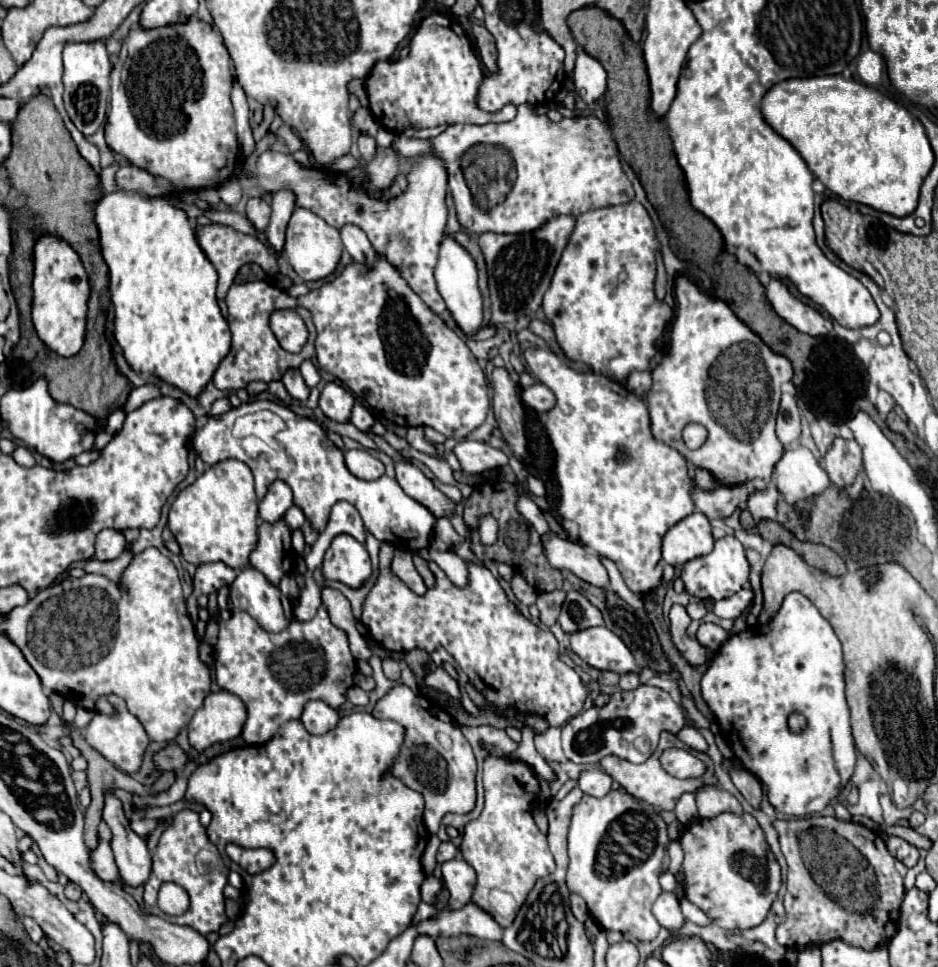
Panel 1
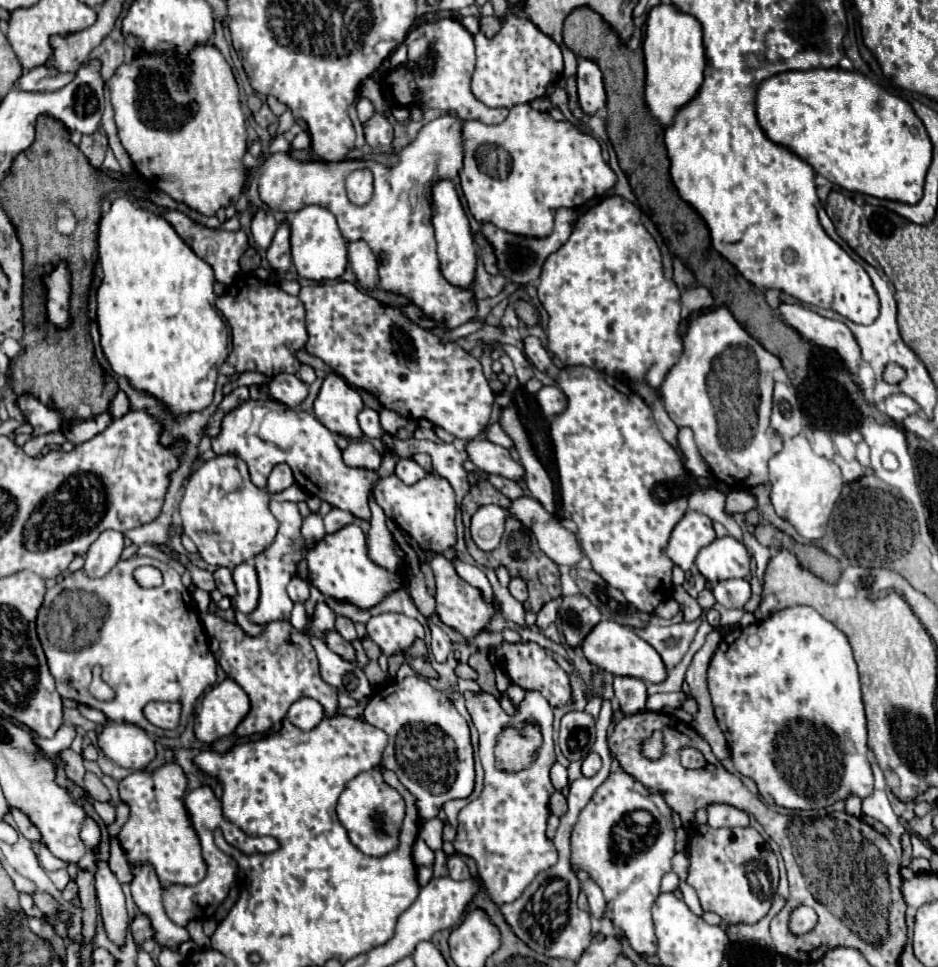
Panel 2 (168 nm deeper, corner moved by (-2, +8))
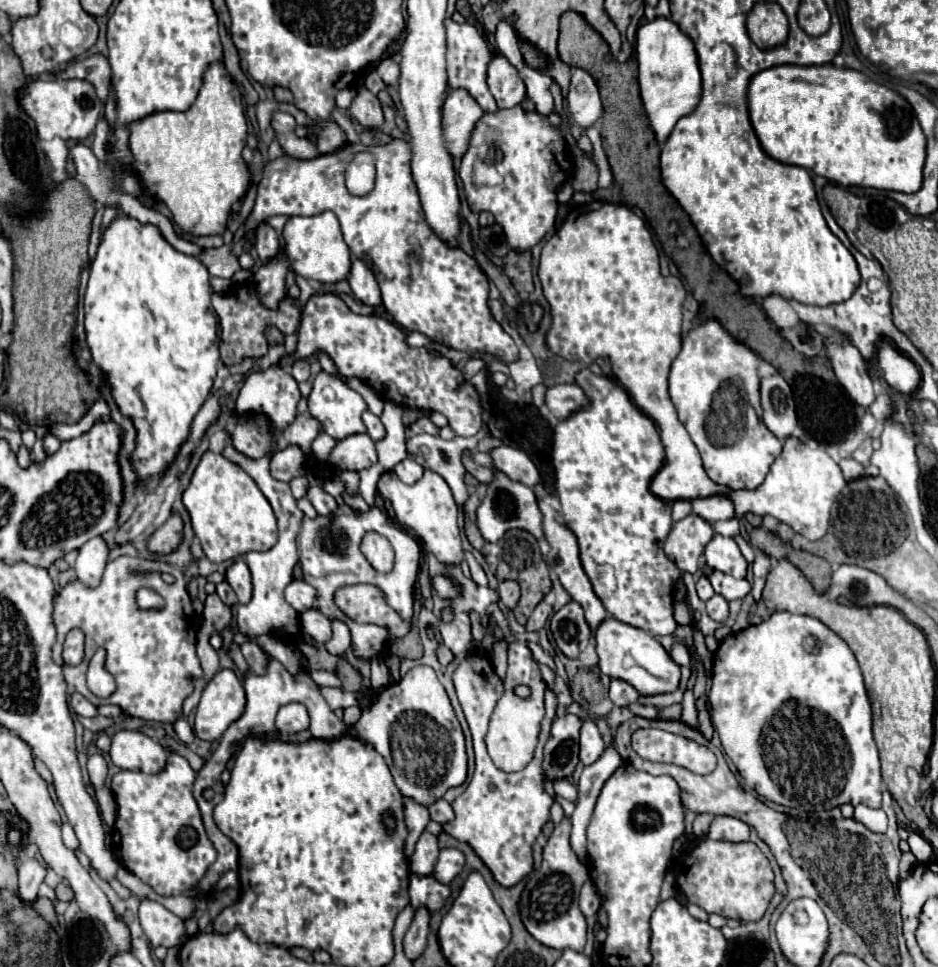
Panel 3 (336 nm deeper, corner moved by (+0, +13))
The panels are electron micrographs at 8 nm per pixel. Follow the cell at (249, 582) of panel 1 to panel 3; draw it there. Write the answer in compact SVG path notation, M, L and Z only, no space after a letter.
M238 559L234 561L228 569L226 569L226 581L232 585L232 589L236 591L238 595L238 603L244 605L248 603L248 599L252 597L252 577L250 577L250 571L248 571L248 565Z

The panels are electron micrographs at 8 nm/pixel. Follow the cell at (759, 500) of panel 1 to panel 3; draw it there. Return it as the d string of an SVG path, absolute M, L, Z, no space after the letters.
M712 495L704 499L692 499L692 513L704 517L708 523L714 521L730 521L736 517L736 511L732 507L732 499L726 495Z

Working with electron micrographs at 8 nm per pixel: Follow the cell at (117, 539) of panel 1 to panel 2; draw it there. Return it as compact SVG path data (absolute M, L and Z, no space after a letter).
M116 530L102 532L88 550L88 562L84 562L84 572L90 578L106 576L114 564L120 560L124 550L124 534Z

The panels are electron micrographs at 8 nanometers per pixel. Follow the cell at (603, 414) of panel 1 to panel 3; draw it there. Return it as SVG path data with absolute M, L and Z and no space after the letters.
M582 369L576 375L576 385L584 389L588 405L574 411L568 419L554 427L552 463L556 471L556 493L562 503L562 521L578 537L582 567L606 611L618 621L640 627L648 633L670 635L676 629L676 621L672 617L672 591L680 579L680 569L662 549L662 543L672 527L672 507L650 491L652 477L664 465L664 445L660 433L654 421L632 403L628 391L614 379Z

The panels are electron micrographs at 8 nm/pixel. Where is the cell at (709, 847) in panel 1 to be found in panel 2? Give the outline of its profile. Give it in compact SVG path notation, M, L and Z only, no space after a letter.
M698 826L690 838L690 868L686 882L696 890L706 912L716 912L728 924L756 924L762 920L778 888L776 856L754 828L720 828Z

